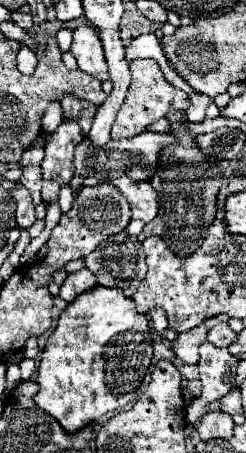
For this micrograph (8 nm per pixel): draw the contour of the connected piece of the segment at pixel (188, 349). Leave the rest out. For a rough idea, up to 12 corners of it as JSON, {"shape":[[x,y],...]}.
{"shape":[[226,314],[202,322],[172,340],[172,352],[184,364],[198,362],[198,348],[212,326],[228,322]]}

